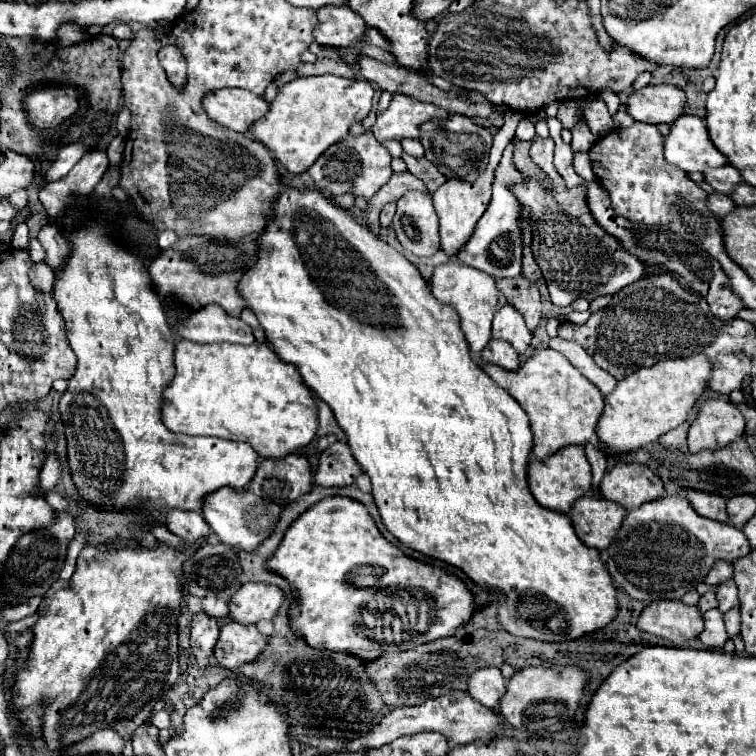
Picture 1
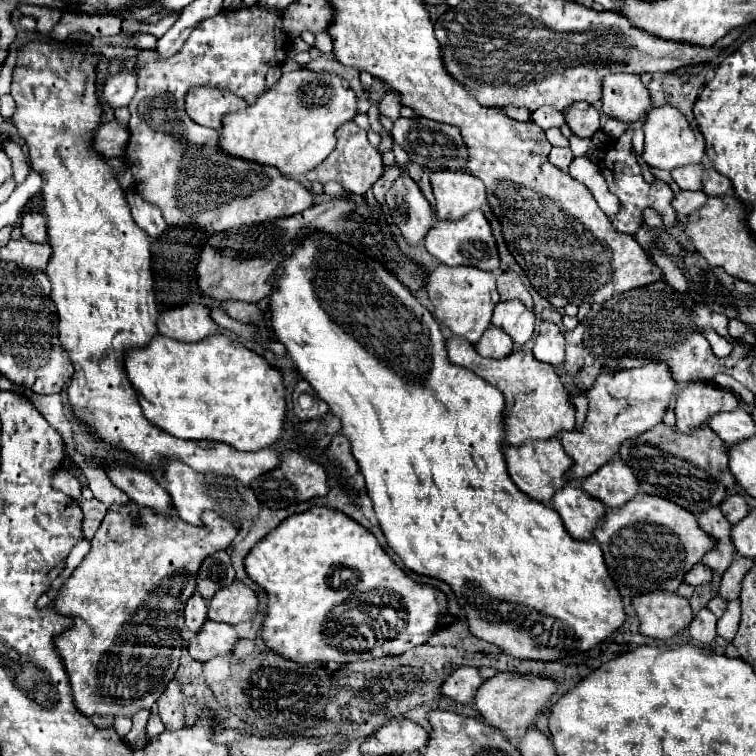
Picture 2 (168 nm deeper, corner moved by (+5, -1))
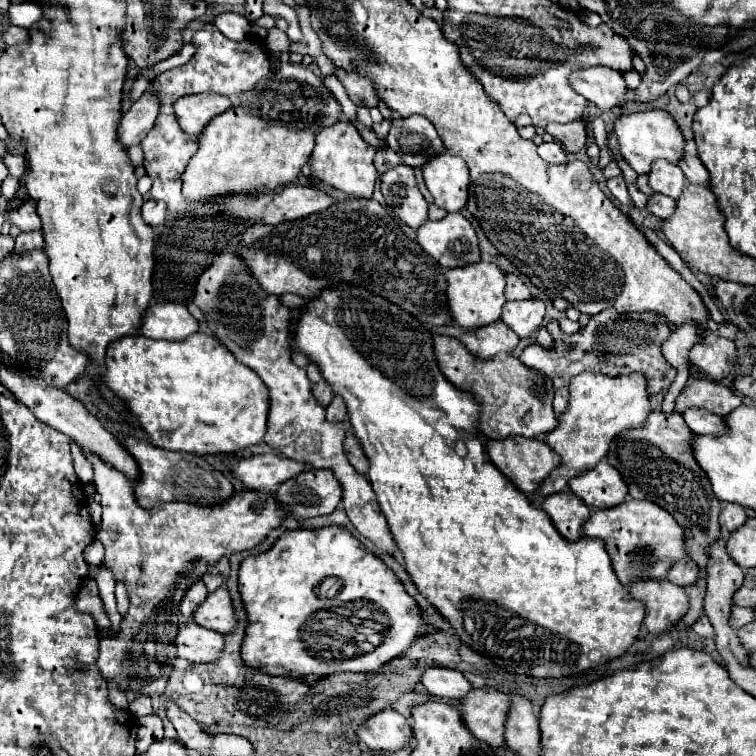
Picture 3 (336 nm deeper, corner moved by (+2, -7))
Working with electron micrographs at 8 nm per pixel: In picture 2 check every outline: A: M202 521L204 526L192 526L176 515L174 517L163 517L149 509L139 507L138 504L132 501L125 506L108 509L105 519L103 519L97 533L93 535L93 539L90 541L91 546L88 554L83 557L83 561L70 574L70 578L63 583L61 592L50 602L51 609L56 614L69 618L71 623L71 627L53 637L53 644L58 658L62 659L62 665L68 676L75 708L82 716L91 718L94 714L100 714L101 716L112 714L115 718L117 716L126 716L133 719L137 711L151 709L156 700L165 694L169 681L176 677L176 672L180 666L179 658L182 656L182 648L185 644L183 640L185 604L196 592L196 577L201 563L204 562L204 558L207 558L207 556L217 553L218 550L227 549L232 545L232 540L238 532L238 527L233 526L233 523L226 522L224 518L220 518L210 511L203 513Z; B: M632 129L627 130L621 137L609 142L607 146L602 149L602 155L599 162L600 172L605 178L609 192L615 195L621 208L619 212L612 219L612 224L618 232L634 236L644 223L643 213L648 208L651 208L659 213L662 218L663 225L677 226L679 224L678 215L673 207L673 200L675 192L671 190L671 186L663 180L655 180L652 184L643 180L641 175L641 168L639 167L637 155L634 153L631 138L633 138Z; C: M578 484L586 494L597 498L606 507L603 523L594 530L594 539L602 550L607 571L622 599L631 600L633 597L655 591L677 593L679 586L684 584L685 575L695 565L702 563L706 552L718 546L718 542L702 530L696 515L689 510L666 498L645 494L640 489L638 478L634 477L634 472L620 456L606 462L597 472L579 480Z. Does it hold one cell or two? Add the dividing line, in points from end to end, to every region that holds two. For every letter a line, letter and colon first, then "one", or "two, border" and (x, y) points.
A: one
B: one
C: two, border (641, 490), (622, 505), (606, 507)

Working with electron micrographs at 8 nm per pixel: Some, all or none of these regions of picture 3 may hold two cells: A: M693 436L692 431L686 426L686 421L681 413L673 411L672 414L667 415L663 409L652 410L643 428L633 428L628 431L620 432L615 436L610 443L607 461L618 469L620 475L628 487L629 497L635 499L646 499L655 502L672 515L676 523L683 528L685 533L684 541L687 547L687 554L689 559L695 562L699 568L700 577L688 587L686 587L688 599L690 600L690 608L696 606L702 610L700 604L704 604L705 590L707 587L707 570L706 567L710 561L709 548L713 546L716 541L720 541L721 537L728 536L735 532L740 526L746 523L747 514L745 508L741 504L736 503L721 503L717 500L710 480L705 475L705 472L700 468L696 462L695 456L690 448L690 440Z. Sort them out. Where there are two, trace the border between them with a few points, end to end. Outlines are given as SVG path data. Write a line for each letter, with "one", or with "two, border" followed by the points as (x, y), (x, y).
A: two, border (723, 503), (718, 515), (718, 523), (724, 535)

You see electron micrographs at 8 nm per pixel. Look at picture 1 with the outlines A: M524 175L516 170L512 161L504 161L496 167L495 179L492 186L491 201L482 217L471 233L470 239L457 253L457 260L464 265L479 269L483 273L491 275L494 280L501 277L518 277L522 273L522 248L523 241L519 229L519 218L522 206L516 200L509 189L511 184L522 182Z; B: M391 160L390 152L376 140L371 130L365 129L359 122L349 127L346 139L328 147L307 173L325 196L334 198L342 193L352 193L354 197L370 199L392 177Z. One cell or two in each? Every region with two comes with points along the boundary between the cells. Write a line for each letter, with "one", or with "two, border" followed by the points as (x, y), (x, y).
A: one
B: one

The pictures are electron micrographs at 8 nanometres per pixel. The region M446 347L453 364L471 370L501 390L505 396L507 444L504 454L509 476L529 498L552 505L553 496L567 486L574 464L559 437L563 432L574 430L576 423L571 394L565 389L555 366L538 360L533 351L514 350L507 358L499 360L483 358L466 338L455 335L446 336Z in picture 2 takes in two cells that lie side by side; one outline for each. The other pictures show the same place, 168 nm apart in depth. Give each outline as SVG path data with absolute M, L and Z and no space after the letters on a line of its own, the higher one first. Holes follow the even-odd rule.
M446 336L449 360L481 376L483 380L501 390L505 396L506 443L518 447L527 441L546 441L559 438L563 432L575 429L575 406L571 394L565 389L560 374L552 364L541 362L533 351L517 350L507 358L487 359L477 353L466 338Z
M560 438L546 441L527 441L521 446L514 447L506 444L504 448L505 461L511 480L519 490L536 502L552 505L552 498L558 490L568 484L568 476L574 462L561 445Z

